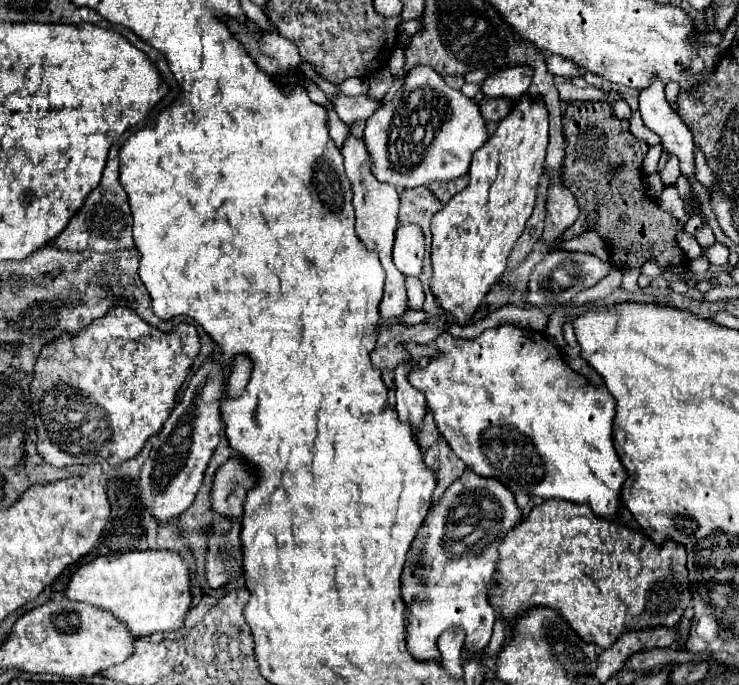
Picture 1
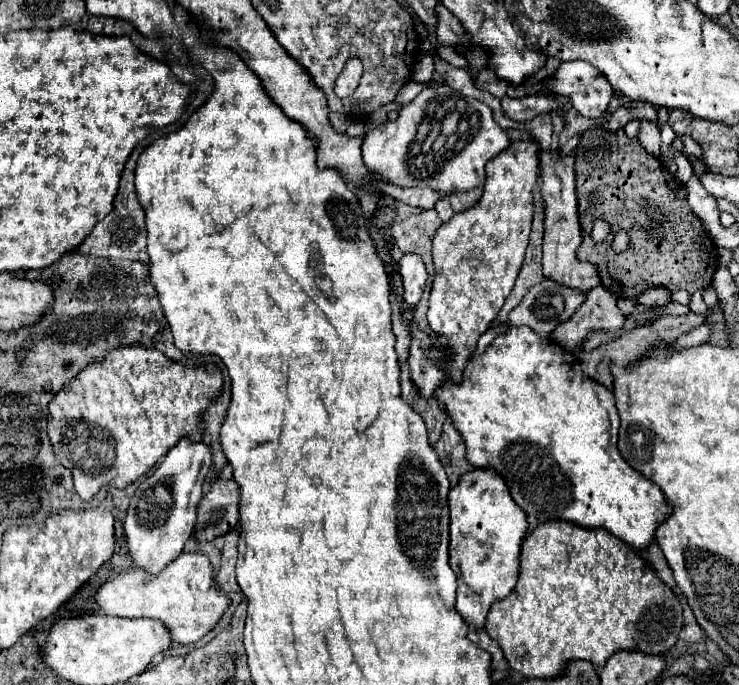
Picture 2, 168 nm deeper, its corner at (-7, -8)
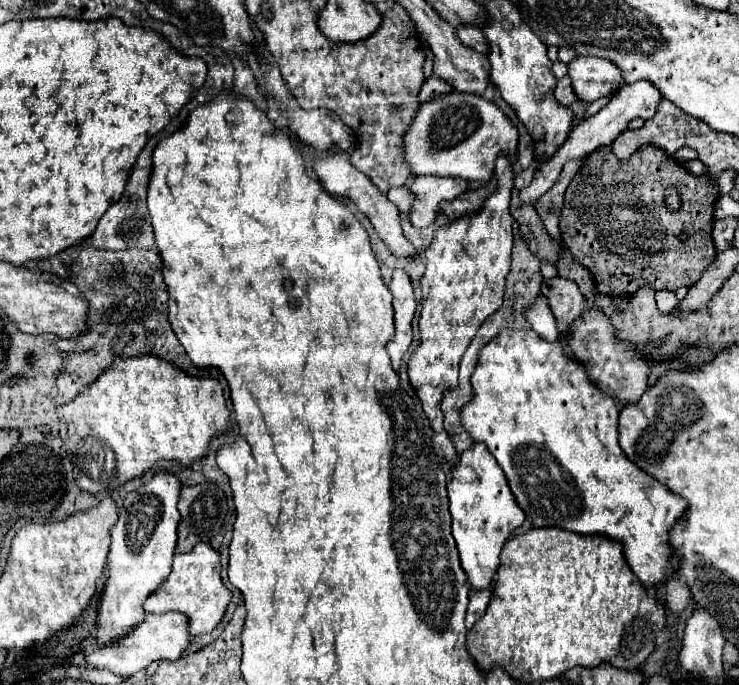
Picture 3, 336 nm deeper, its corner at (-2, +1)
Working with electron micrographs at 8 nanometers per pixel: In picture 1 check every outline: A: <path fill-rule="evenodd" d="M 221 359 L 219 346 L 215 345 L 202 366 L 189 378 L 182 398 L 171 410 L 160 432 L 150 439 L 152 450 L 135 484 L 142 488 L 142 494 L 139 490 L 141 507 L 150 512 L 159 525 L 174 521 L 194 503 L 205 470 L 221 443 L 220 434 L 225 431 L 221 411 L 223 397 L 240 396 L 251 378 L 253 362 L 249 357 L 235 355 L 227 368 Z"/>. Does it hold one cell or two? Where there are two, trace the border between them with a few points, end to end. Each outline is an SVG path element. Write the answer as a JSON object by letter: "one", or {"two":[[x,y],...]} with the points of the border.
{"A":"one"}

